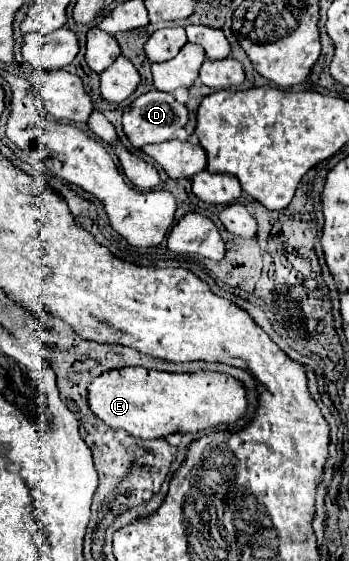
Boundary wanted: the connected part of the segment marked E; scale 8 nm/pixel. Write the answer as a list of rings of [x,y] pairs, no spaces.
[[[124,367],[96,377],[88,385],[90,409],[112,429],[124,429],[140,439],[164,439],[172,433],[196,433],[218,425],[234,425],[248,411],[242,381],[212,371],[166,373],[144,367]]]

